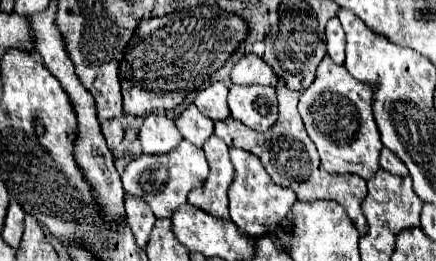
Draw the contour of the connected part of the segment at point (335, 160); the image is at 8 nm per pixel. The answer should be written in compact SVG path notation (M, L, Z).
M329 56L317 68L315 82L301 92L299 112L309 138L315 142L321 164L327 172L357 174L369 180L379 170L379 152L383 148L377 124L371 112L373 88L355 80L345 66L335 64Z

